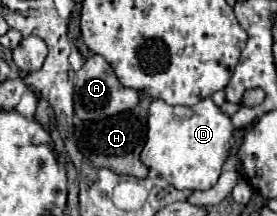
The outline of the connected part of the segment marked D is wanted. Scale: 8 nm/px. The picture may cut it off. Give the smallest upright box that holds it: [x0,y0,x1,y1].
[140,98,234,190]

